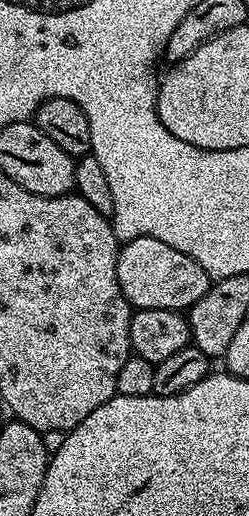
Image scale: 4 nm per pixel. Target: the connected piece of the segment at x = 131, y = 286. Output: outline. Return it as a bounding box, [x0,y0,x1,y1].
[116,237,210,312]

